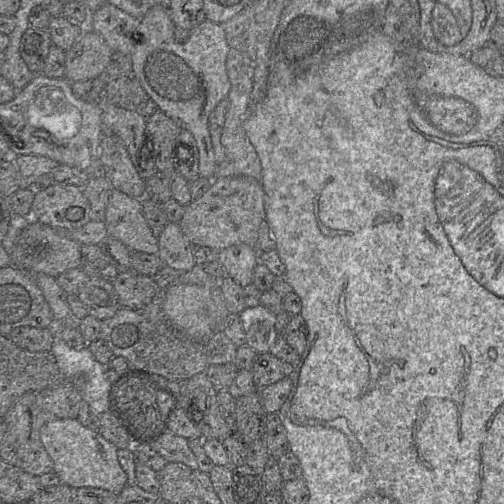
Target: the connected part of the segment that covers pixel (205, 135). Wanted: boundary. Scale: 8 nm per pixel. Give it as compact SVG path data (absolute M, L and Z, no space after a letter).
M166 4L150 9L142 18L133 34L135 41L130 54L132 71L137 76L150 99L182 129L189 131L198 149L199 174L201 177L214 178L217 163L209 132L209 117L216 106L228 97L231 84L227 73L229 46L222 24L204 21L198 24L185 40L178 40L174 34L174 24Z

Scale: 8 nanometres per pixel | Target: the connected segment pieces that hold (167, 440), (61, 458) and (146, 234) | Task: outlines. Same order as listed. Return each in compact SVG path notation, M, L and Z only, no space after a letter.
M167 431L147 440L146 445L160 454L167 462L182 463L193 470L198 470L198 463L189 446L189 440Z
M53 418L41 427L40 438L54 463L54 472L61 482L73 489L98 488L119 494L127 485L127 474L118 460L118 449L97 430L84 426L77 418Z
M112 188L103 222L109 236L121 241L131 252L158 254L158 236L143 215L141 199Z

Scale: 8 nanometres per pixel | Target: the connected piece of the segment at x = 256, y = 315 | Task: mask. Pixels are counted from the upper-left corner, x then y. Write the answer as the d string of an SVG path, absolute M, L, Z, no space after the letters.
M261 304L247 307L240 314L247 345L258 354L270 353L279 334L276 330L276 315Z

